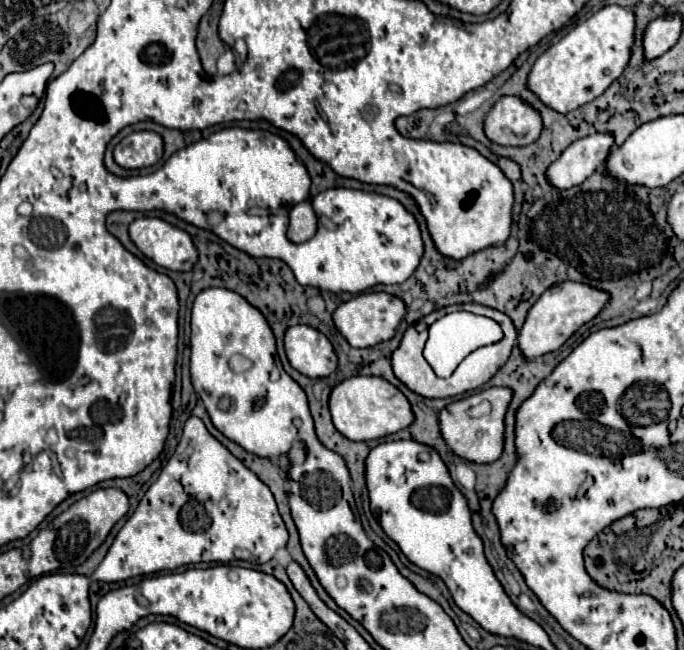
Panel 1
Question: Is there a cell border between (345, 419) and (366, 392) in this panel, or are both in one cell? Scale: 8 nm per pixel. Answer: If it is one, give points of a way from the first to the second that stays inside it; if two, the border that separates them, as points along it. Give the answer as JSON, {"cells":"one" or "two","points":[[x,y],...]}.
{"cells":"one","points":[[354,404]]}

